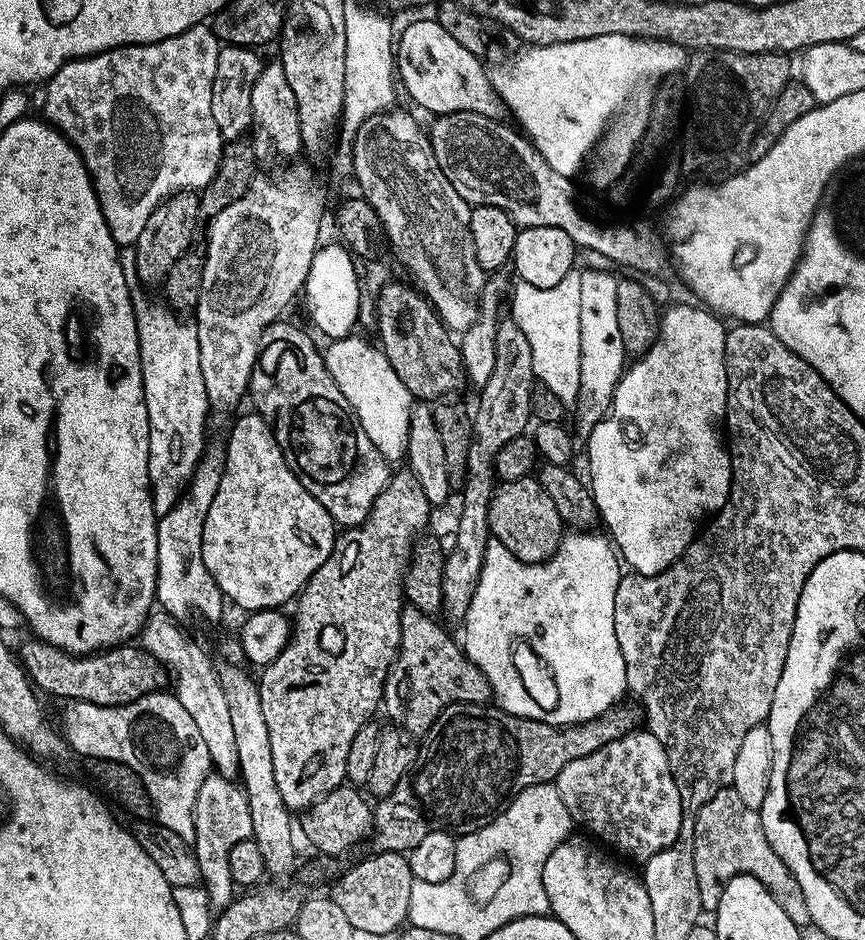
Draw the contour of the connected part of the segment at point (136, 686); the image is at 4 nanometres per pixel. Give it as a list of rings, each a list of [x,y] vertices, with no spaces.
[[[31,639],[18,648],[20,663],[41,693],[61,696],[64,702],[81,700],[98,706],[122,706],[151,692],[161,691],[170,680],[170,673],[164,666],[139,646],[117,646],[87,656],[76,656],[50,646],[45,640]]]

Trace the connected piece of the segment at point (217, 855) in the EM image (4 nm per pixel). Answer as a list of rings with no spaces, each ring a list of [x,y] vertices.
[[[210,774],[206,782],[202,784],[202,790],[198,792],[195,818],[194,853],[198,862],[202,887],[208,894],[209,905],[213,909],[223,910],[234,899],[234,885],[228,865],[230,850],[234,850],[238,842],[252,839],[248,795],[235,779]]]

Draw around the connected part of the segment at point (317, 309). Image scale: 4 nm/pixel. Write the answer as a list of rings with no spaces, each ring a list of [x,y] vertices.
[[[325,243],[317,248],[303,291],[303,295],[308,296],[308,312],[317,330],[332,340],[342,339],[357,327],[362,295],[361,281],[356,281],[356,262],[352,253],[343,243],[335,243]]]

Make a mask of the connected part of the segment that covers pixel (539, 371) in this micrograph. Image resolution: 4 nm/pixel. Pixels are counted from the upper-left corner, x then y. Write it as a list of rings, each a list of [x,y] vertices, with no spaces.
[[[574,270],[557,282],[555,286],[530,286],[530,282],[520,280],[511,289],[511,319],[526,334],[530,350],[534,354],[534,374],[539,383],[545,384],[566,406],[575,405],[580,385],[581,350],[578,342],[578,301],[580,292],[580,272]]]

